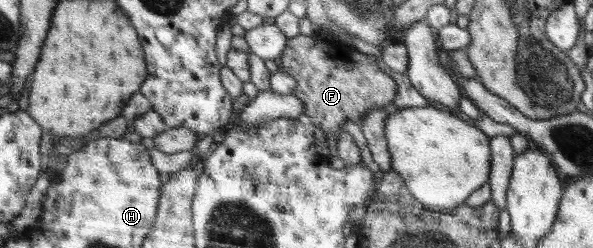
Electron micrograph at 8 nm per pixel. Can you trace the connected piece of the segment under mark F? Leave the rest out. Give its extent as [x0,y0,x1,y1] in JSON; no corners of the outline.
[277,36,398,139]

